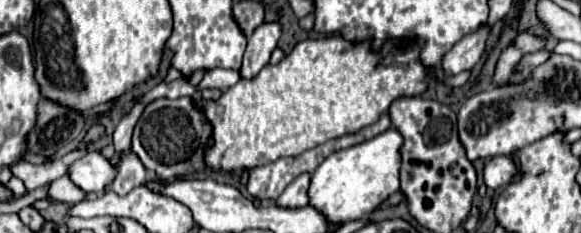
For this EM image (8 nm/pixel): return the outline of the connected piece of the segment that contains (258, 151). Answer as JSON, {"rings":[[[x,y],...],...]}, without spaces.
{"rings":[[[339,35],[323,39],[305,39],[285,55],[277,65],[265,65],[253,79],[239,79],[233,87],[221,93],[217,101],[193,97],[193,103],[203,111],[205,121],[213,127],[213,145],[205,147],[205,169],[241,173],[243,169],[261,167],[281,157],[295,157],[329,139],[359,131],[371,125],[385,113],[393,99],[405,95],[419,95],[427,89],[427,69],[419,61],[417,39],[389,39],[379,53],[371,51],[367,43],[353,45]]]}

